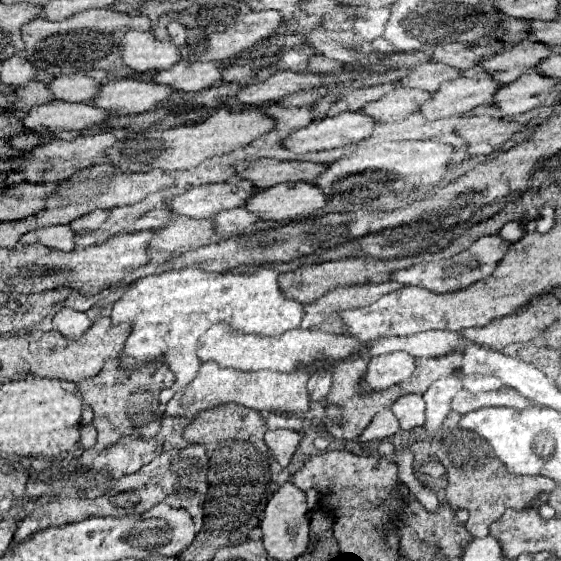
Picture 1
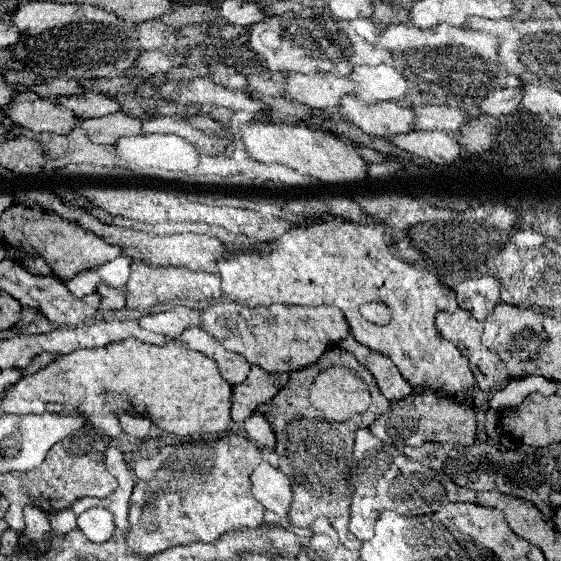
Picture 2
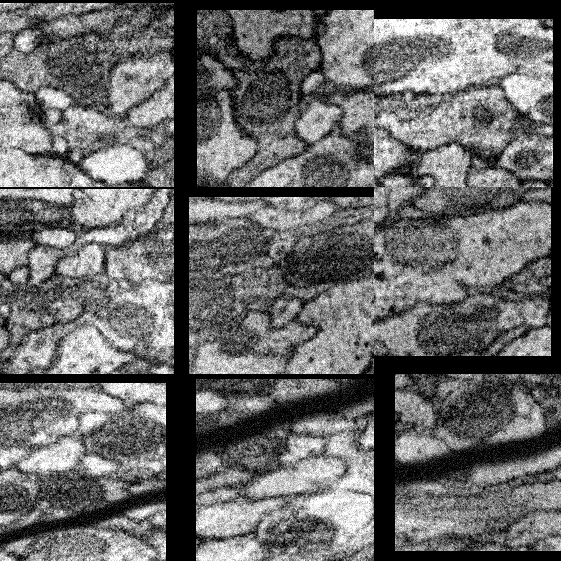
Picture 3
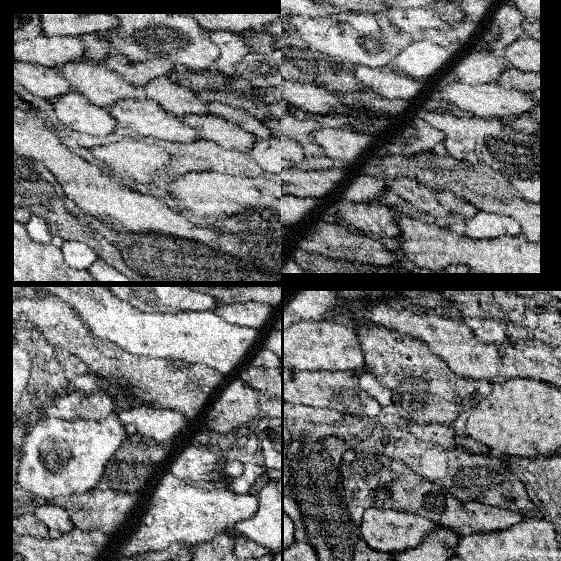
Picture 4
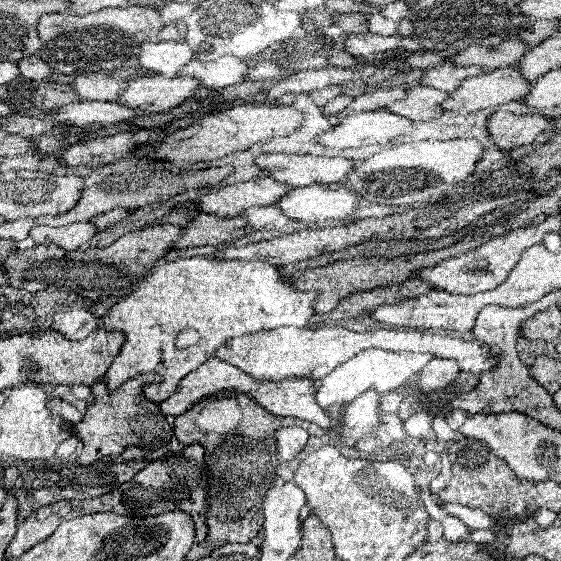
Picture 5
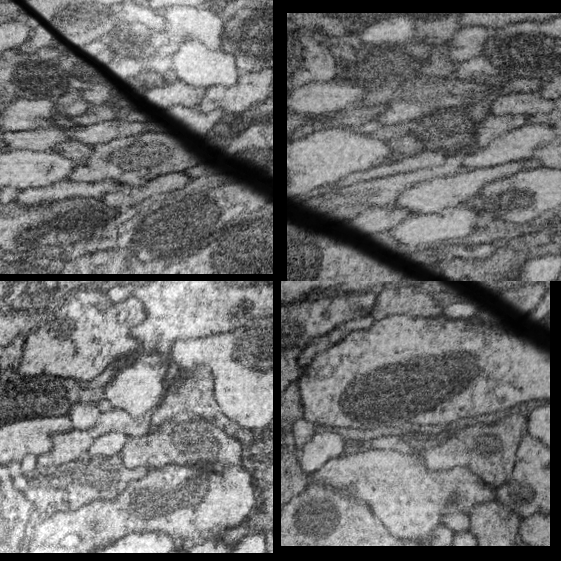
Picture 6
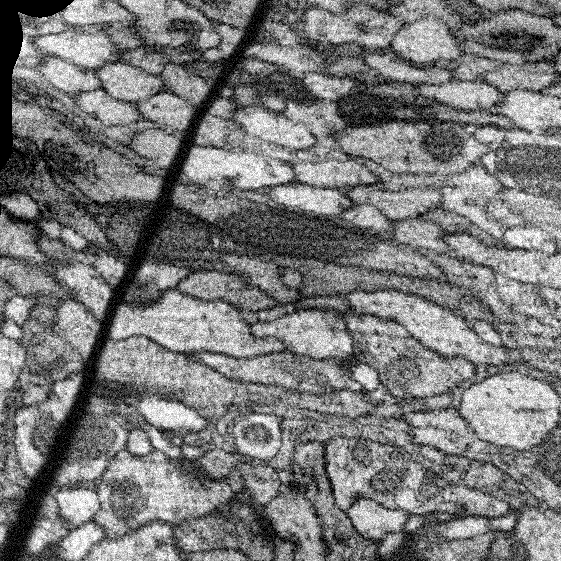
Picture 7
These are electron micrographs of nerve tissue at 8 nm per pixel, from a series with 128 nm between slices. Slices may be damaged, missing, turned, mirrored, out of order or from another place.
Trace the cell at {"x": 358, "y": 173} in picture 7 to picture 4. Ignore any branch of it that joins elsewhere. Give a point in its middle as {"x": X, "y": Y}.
{"x": 312, "y": 184}

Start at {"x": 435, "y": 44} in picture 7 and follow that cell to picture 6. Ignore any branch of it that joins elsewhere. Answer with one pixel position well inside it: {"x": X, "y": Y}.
{"x": 195, "y": 63}

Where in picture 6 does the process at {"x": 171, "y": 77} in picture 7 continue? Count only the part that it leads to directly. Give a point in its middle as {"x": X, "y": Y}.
{"x": 528, "y": 105}

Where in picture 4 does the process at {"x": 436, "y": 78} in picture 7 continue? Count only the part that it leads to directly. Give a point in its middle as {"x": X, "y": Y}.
{"x": 384, "y": 81}

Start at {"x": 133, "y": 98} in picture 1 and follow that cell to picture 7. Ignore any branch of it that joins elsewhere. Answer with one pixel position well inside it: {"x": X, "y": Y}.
{"x": 477, "y": 97}

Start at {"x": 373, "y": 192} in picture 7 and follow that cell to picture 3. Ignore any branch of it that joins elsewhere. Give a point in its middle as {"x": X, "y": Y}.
{"x": 534, "y": 527}

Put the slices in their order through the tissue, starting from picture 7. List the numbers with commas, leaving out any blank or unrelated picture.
7, 4, 1, 5, 2, 3, 6

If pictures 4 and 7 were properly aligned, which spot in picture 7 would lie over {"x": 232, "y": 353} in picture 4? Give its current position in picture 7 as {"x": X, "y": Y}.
{"x": 184, "y": 326}

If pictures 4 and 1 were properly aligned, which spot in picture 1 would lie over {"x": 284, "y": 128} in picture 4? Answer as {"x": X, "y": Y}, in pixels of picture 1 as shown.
{"x": 272, "y": 123}

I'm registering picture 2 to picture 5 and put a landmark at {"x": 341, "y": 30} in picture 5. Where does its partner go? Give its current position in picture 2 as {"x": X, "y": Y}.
{"x": 219, "y": 44}

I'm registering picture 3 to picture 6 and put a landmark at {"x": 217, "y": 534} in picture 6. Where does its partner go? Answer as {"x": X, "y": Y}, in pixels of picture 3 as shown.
{"x": 226, "y": 180}

